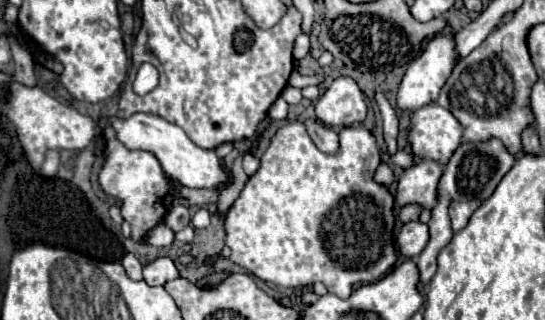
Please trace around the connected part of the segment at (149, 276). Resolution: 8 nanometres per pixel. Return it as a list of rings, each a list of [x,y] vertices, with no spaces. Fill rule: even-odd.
[[[158,257],[144,267],[144,281],[148,285],[164,285],[170,279],[178,277],[178,269],[170,257]]]

